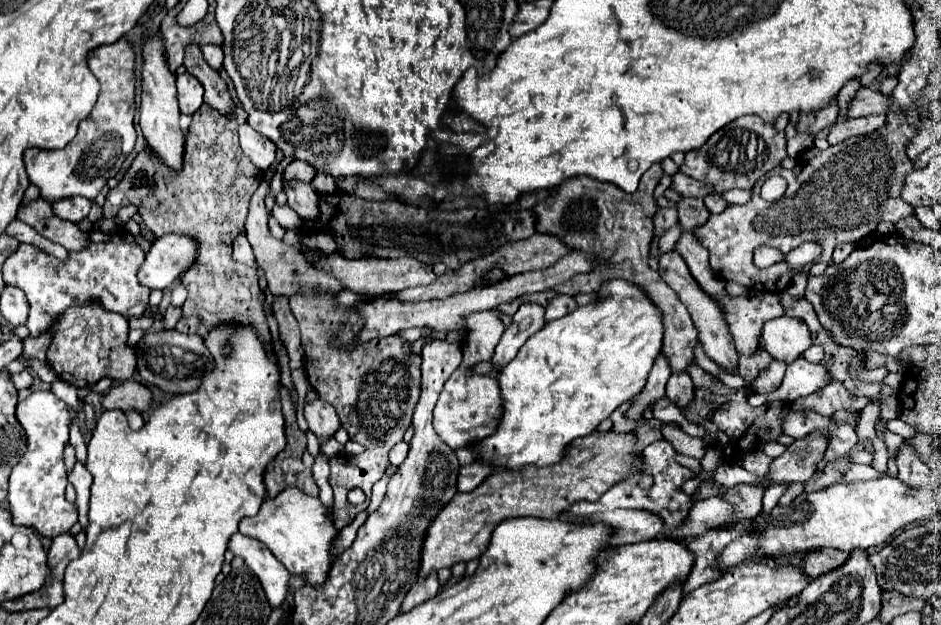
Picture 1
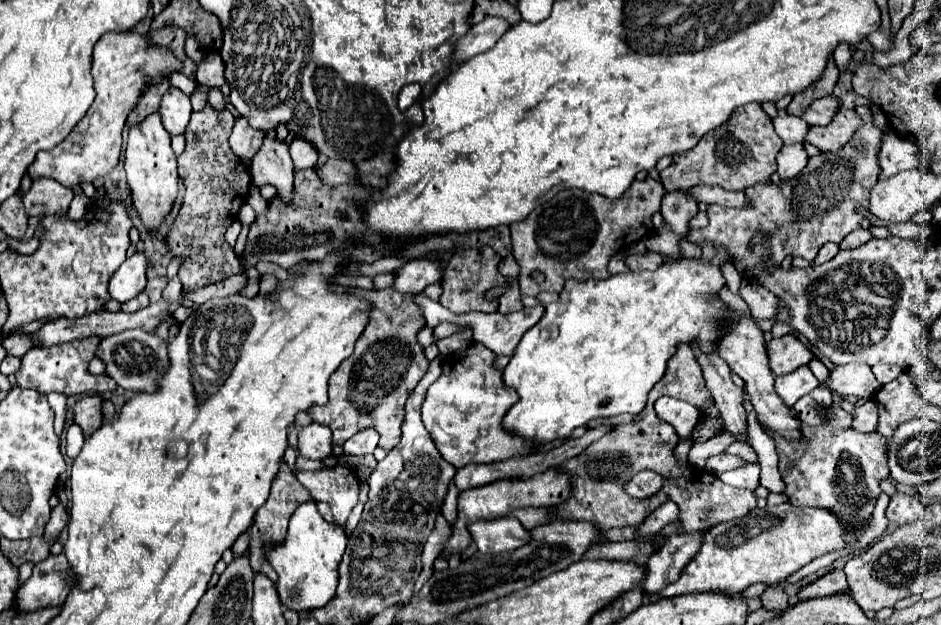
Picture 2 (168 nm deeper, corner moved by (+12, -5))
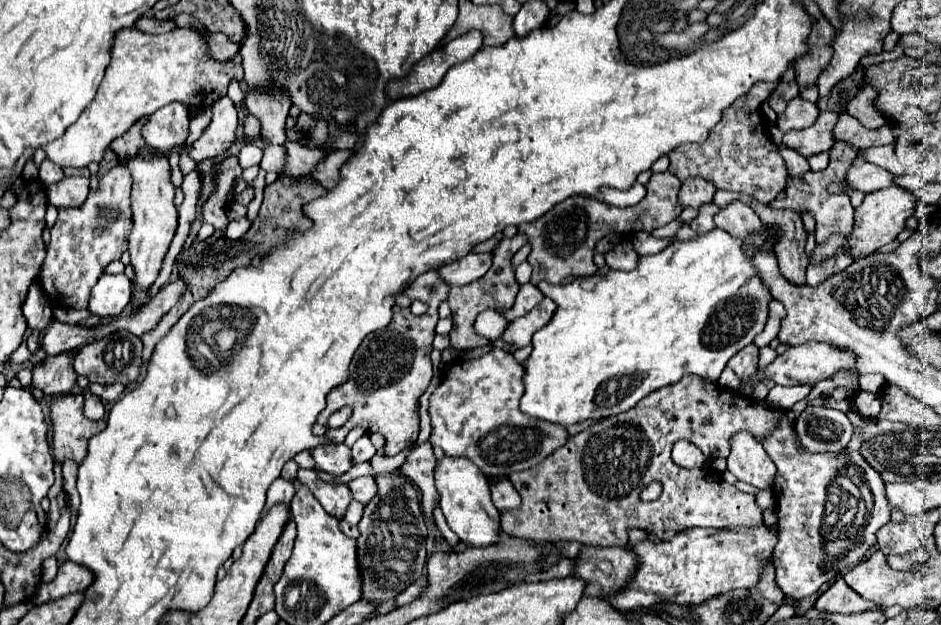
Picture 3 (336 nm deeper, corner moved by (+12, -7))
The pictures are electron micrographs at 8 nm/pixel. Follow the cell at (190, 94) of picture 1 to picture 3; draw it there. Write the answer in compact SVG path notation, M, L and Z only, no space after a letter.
M179 102L163 106L153 116L149 116L145 126L141 128L141 136L145 144L155 150L169 150L173 146L181 146L189 136L187 108Z

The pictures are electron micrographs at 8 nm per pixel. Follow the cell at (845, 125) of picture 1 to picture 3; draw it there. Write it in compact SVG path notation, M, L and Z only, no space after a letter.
M833 110L819 112L813 126L805 130L793 130L783 136L783 146L799 152L803 158L825 152L833 146L833 128L837 124L837 114Z

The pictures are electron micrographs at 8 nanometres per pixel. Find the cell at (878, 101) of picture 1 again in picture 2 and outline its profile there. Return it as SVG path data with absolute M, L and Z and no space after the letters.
M825 96L821 100L813 100L813 104L807 108L807 112L801 116L811 126L827 126L833 116L839 112L841 102L835 96Z

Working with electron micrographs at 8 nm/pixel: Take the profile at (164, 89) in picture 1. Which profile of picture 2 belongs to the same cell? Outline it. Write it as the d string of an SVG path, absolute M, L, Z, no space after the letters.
M153 112L149 120L129 130L129 142L125 150L125 172L133 192L133 204L141 216L145 228L157 228L163 216L173 208L177 198L177 156L171 148L171 136L161 124L161 114Z

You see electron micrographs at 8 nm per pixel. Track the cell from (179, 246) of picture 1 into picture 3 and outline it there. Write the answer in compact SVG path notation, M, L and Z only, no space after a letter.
M103 274L91 290L87 310L97 318L119 318L131 298L131 280L125 274Z

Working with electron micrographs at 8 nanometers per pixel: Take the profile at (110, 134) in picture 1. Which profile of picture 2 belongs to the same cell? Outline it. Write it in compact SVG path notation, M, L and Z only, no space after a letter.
M109 32L95 44L91 74L95 80L95 102L87 110L87 116L71 130L71 134L53 150L39 152L29 166L31 180L53 178L65 188L75 188L85 182L93 182L119 164L121 156L121 132L131 108L137 104L141 88L153 80L161 80L173 70L181 70L181 64L167 48L147 44L137 32Z

